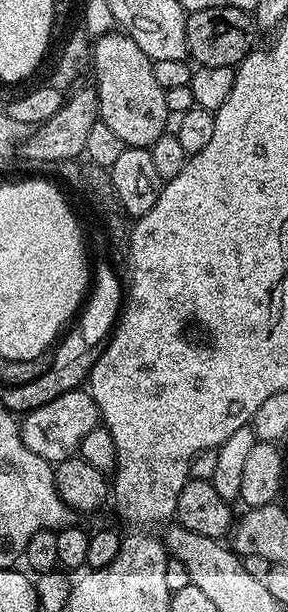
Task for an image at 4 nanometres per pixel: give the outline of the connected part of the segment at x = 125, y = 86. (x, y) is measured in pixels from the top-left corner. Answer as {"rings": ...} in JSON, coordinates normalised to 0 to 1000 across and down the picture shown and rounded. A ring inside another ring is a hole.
{"rings":[[[417,49],[361,52],[316,72],[323,118],[337,123],[337,188],[347,201],[389,212],[438,242],[528,242],[552,225],[576,221],[594,203],[580,180],[573,144],[538,134],[531,100],[469,67]]]}

